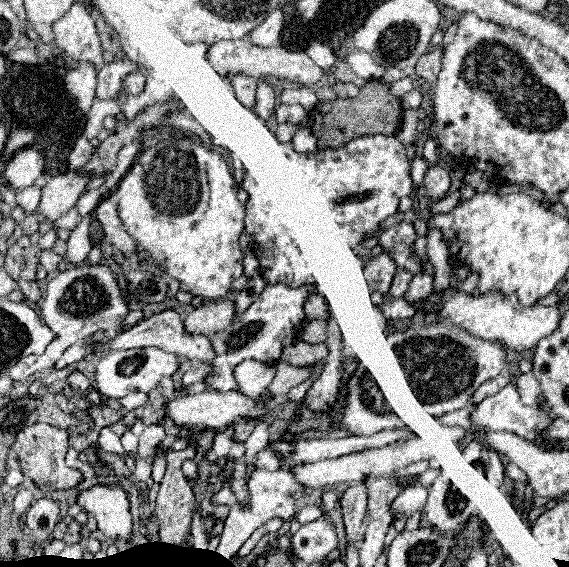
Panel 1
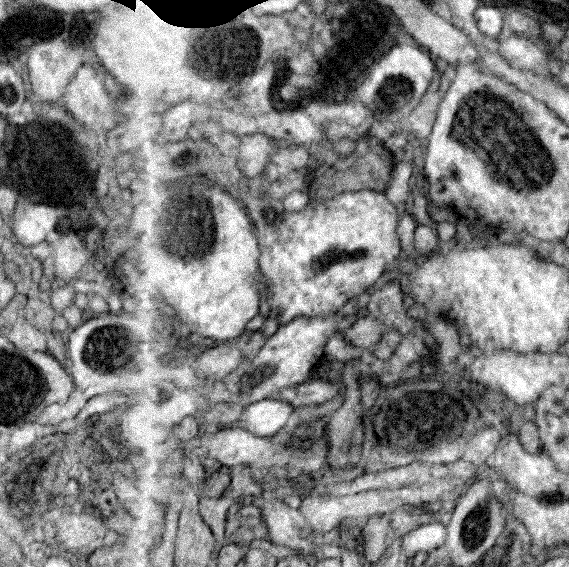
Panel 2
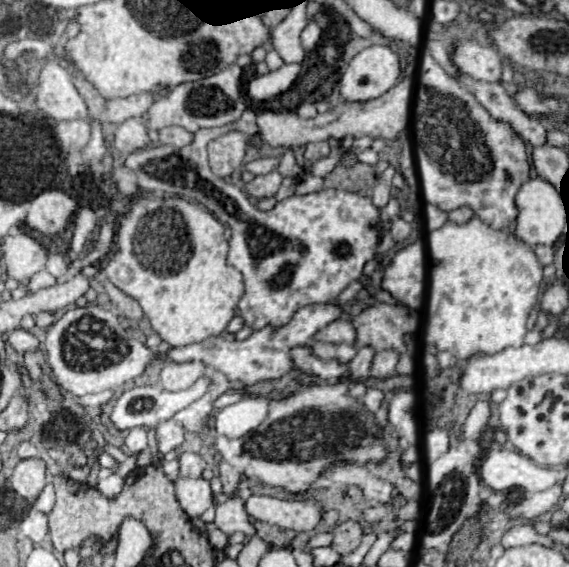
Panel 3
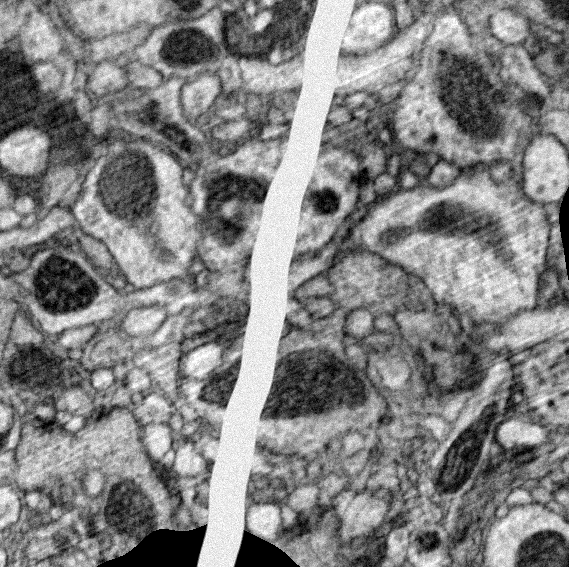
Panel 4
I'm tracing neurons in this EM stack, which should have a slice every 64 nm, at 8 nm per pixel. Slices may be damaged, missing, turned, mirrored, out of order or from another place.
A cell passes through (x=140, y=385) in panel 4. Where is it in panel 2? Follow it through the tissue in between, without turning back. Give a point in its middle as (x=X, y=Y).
(x=187, y=429)

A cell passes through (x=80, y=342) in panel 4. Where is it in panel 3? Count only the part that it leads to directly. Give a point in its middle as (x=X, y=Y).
(x=92, y=400)

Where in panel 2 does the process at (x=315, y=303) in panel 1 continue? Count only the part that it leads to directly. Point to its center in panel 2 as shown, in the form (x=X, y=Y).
(x=337, y=350)

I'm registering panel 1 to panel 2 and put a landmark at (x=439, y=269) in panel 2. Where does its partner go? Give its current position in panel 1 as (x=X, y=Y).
(x=450, y=211)

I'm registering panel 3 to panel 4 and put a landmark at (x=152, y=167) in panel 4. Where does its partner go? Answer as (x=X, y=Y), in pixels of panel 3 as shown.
(x=189, y=225)

